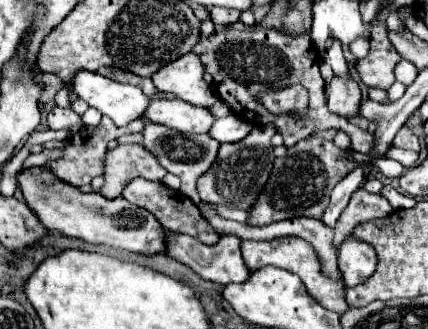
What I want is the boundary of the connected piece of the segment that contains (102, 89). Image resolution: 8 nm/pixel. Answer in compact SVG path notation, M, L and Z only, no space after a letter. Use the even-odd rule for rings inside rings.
M78 70L72 76L70 86L78 98L110 116L118 126L140 118L150 102L138 86L120 84L90 70Z

